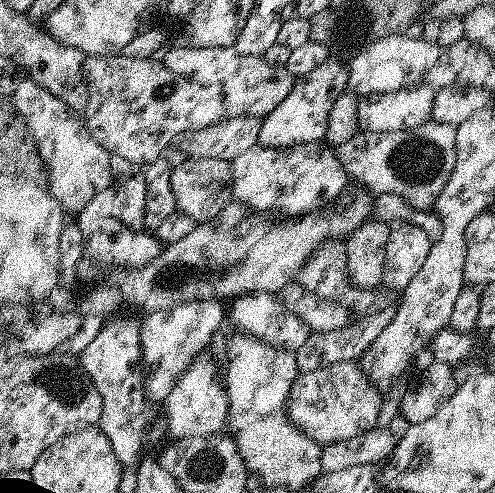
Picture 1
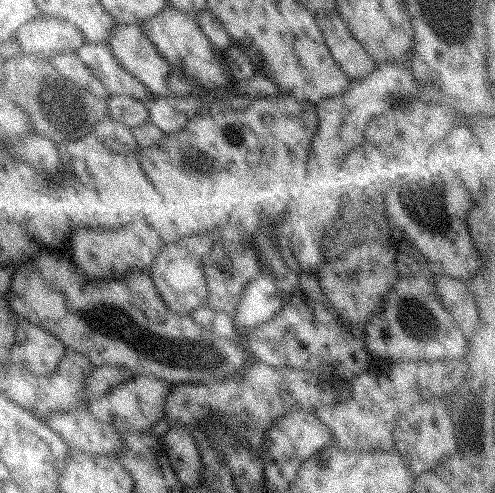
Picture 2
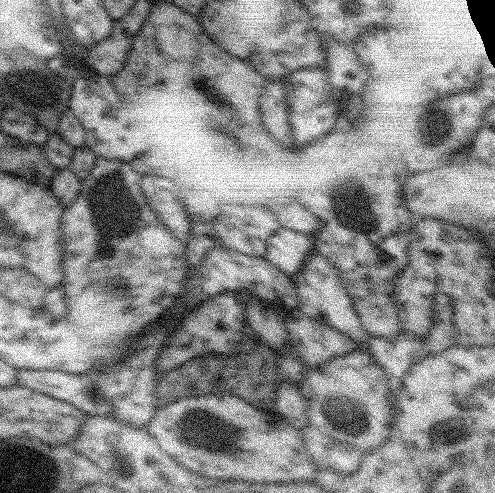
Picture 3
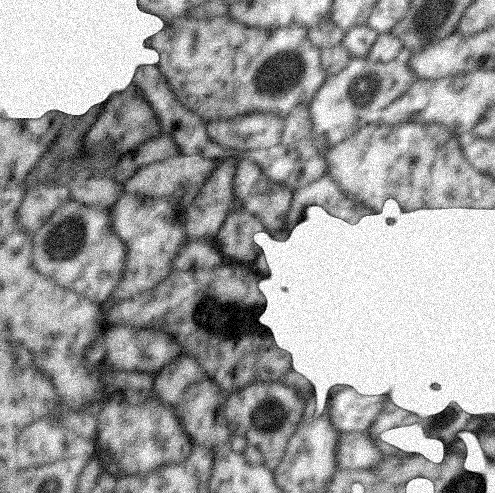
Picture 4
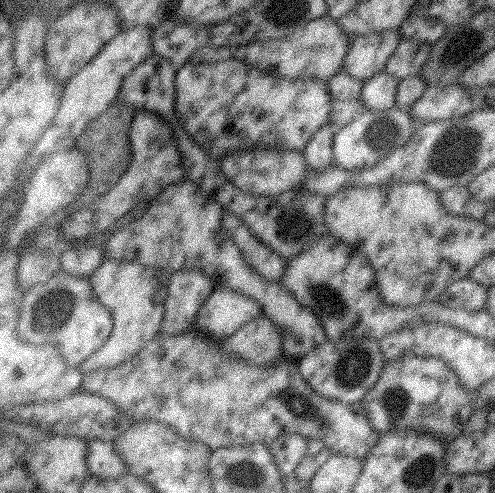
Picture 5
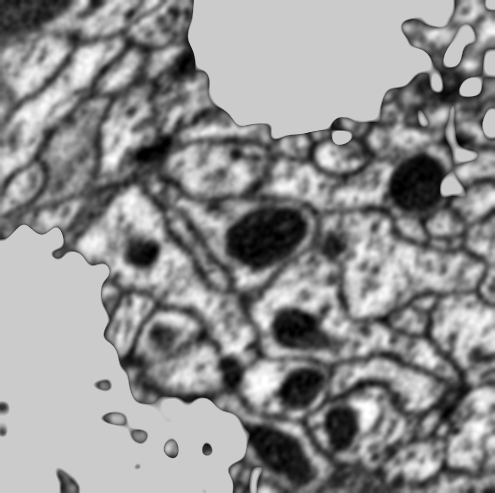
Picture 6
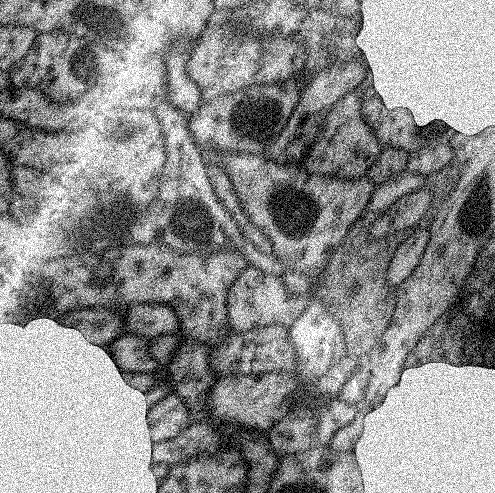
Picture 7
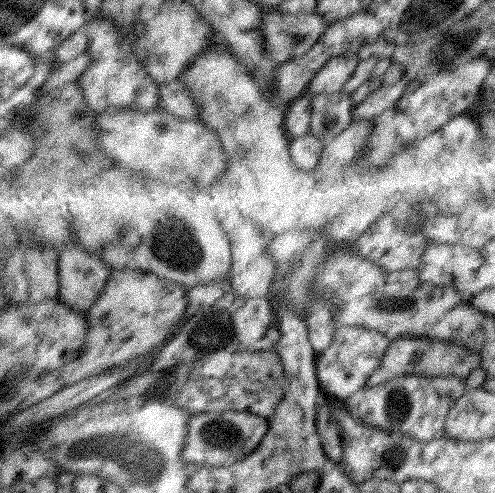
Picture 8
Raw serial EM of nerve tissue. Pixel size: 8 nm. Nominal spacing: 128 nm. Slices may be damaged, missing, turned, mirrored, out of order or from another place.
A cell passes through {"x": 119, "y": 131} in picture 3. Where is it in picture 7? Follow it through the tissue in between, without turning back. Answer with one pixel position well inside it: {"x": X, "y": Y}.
{"x": 149, "y": 318}

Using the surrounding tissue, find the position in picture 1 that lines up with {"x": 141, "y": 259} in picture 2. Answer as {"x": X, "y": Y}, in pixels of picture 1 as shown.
{"x": 255, "y": 167}

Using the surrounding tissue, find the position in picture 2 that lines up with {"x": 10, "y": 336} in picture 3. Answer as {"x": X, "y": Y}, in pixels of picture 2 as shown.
{"x": 285, "y": 34}

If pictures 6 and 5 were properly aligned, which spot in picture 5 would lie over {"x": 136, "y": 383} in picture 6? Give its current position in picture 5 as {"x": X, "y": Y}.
{"x": 199, "y": 367}

